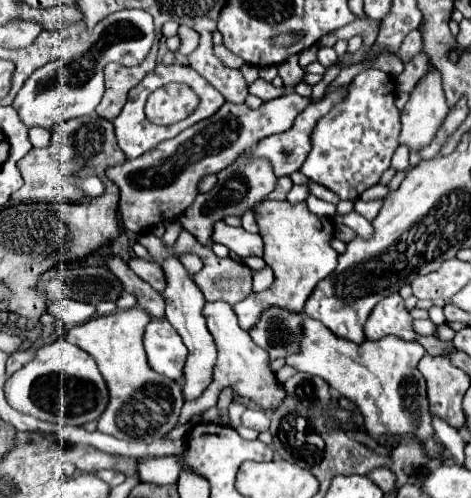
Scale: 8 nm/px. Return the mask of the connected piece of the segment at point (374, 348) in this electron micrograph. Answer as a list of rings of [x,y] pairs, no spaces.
[[[306,317],[300,353],[286,357],[286,363],[294,365],[298,371],[322,377],[334,391],[350,399],[360,409],[364,427],[372,433],[372,437],[380,439],[382,435],[414,433],[424,439],[434,435],[424,377],[416,369],[424,353],[426,349],[418,341],[404,341],[392,335],[378,341],[364,339],[360,345],[356,345],[330,333],[324,325],[320,325],[320,321]]]

